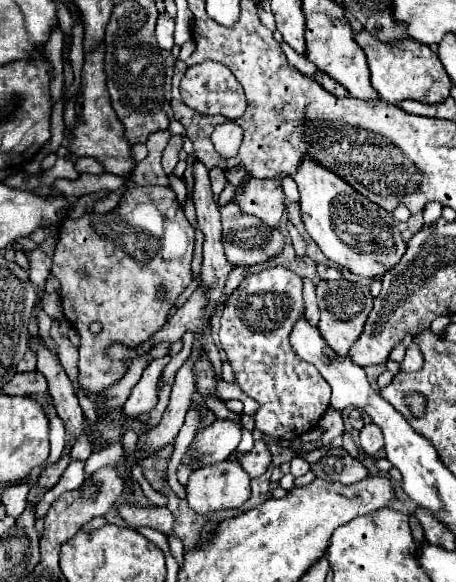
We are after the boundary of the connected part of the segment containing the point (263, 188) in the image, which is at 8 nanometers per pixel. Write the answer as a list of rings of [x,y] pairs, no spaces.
[[[255,179],[245,183],[245,193],[233,199],[243,213],[259,217],[269,227],[277,227],[285,209],[285,193],[279,179]]]

